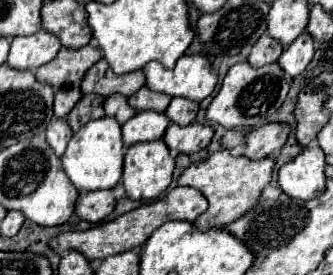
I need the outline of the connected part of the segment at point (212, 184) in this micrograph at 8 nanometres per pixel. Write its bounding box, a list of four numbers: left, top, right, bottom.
[178,150,274,230]

